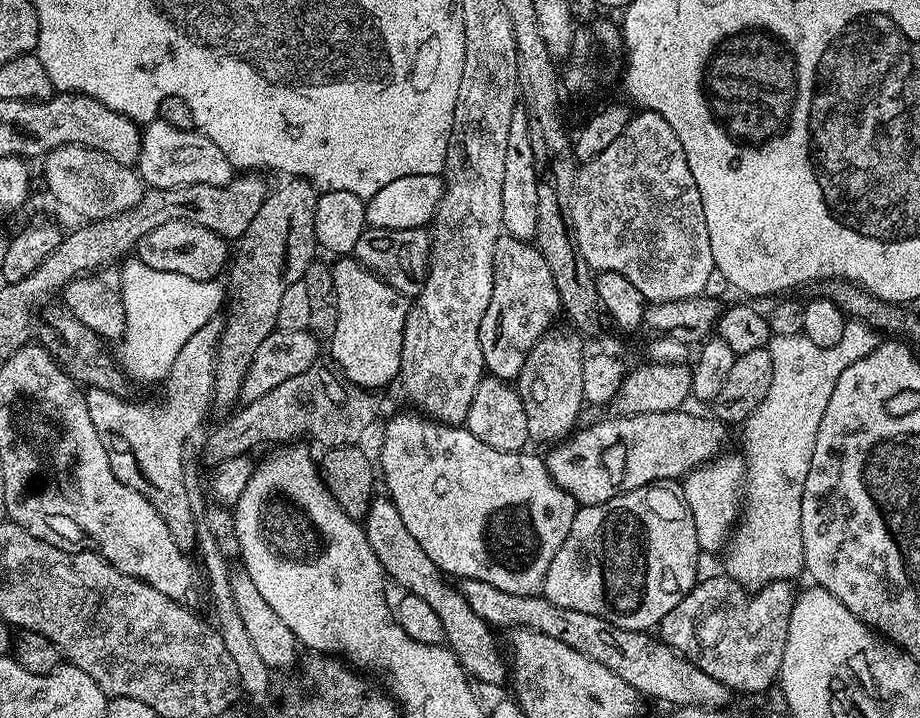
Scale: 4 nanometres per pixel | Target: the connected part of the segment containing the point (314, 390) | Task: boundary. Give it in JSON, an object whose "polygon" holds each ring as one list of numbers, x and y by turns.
{"polygon":[[321,356,301,374,296,374,293,378,288,378,282,382,281,385,274,386,262,398,254,399,247,404,241,405,240,407,242,408,236,414,232,415,218,429,207,436,202,456,208,464,207,467,213,468,229,458,249,455,254,446,266,442,280,444,303,437,300,436,302,434,314,438,324,444,323,447,326,448,356,444,359,441,358,438,373,424,378,414,378,400,375,396,377,395,373,391,350,382,331,357]]}

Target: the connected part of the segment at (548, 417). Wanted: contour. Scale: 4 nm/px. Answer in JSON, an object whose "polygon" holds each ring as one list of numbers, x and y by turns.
{"polygon":[[560,327,545,332,544,337,526,353,524,365,514,384,522,398,522,410,526,410,528,439,535,443,537,440,543,446,555,445,569,437,581,423,580,411,586,408,582,390,586,348,580,345,581,337,575,331]]}

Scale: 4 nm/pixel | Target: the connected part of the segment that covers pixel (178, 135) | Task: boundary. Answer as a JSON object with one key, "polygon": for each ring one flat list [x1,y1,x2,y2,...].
{"polygon":[[162,119,151,121,140,137,138,161,140,179,148,188,177,188,178,186,222,186,234,179,232,163,214,146,209,136,192,128,170,126]]}

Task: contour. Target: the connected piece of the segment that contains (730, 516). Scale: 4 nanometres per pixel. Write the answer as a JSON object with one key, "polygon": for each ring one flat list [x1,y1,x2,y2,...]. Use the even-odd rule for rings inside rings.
{"polygon":[[721,454,683,477,682,495,698,530,701,553,719,553,725,547,724,538,731,537,742,512,742,489,746,484,746,464,739,455]]}

